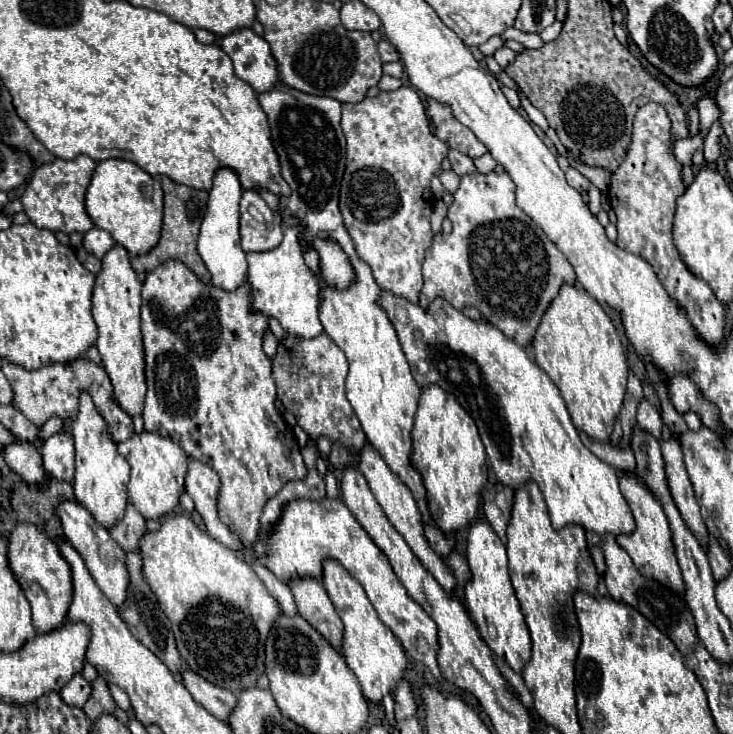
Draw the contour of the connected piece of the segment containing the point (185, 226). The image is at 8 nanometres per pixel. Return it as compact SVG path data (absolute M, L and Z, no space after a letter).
M166 175L158 177L162 191L164 191L164 225L162 225L162 237L158 241L158 245L148 251L142 257L134 257L132 259L132 267L136 271L152 271L154 267L158 267L160 263L168 261L168 259L178 259L182 261L188 269L192 269L200 281L210 283L210 273L204 265L204 261L200 259L198 251L196 251L196 241L198 241L198 231L200 231L200 223L202 217L206 213L206 201L208 201L208 191L198 191L186 185L178 185L172 179L168 179Z

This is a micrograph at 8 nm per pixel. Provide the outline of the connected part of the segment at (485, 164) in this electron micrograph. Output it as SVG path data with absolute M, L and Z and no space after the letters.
M486 153L486 155L478 157L478 159L474 159L474 165L476 165L478 173L492 173L494 167L496 167L496 161L492 159L490 153Z

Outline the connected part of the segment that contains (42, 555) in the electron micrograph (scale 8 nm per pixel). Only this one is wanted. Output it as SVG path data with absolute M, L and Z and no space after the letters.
M18 523L8 539L8 559L12 573L26 593L32 611L32 623L38 633L50 633L58 629L72 601L72 571L68 561L62 557L58 543L46 533L46 529L32 523Z

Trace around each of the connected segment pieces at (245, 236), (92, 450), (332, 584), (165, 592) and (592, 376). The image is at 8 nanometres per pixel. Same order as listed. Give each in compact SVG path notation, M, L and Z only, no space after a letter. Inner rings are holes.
M244 191L242 201L240 201L240 239L242 239L242 249L246 253L250 251L270 251L280 245L282 241L282 227L280 219L270 211L270 207L264 203L264 199L256 191ZM254 205L262 221L256 221L250 213L248 207Z
M88 391L80 393L80 407L72 423L72 437L76 445L76 475L72 481L76 501L82 503L100 525L110 529L122 519L122 513L128 505L130 465L122 455L118 455L116 443L108 433L106 419L98 413Z
M338 561L324 563L324 587L344 623L346 665L356 675L364 697L374 705L382 705L384 695L392 695L394 687L404 677L404 669L406 669L404 647L394 637L394 633L386 625L382 625L382 621L378 619L376 609L368 601L362 585L354 577L350 577L350 573Z
M188 515L168 517L156 533L146 533L140 539L140 555L144 563L144 577L158 597L162 611L170 619L178 651L190 669L210 683L230 691L254 687L258 677L264 673L264 643L268 631L282 613L278 601L268 593L254 569L230 547L200 531Z
M562 285L558 297L550 303L548 311L544 313L536 335L534 335L534 351L536 351L536 363L540 369L546 371L546 375L556 383L556 387L562 393L562 399L568 407L568 413L572 417L572 423L582 429L590 439L596 441L608 441L614 421L618 417L618 411L622 407L622 399L626 393L626 377L628 377L628 365L626 355L620 345L618 333L606 315L606 311L598 305L594 297L590 297L582 287L576 285Z

